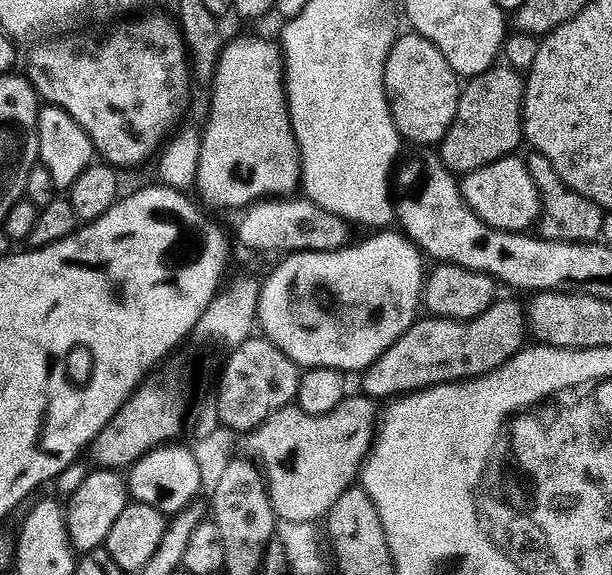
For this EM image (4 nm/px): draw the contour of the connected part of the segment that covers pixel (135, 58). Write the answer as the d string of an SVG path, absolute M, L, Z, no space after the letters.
M174 17L139 18L109 31L100 42L95 38L71 37L75 36L55 36L34 47L31 67L25 74L36 95L48 106L65 108L85 128L102 161L124 168L139 166L146 158L154 159L165 139L176 129L175 122L188 113L193 98L191 63L178 21Z

